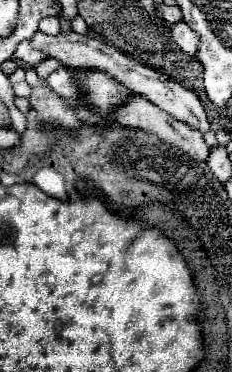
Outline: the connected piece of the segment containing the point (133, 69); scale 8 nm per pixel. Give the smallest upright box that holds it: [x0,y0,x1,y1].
[31,31,209,133]

